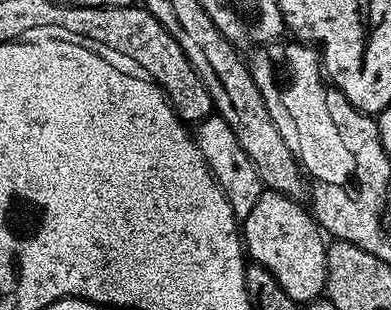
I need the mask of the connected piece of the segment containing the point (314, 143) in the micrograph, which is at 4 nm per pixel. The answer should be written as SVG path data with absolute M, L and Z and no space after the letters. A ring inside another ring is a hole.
M305 42L293 43L281 45L284 82L281 79L277 80L274 88L278 94L284 94L284 110L286 110L286 114L290 114L290 118L296 124L298 142L302 144L302 156L308 164L308 170L312 170L312 174L318 174L320 178L324 178L328 170L332 172L332 168L338 168L346 176L346 172L350 170L348 152L346 152L346 148L342 148L342 140L338 140L338 132L334 132L334 124L330 124L330 120L326 120L326 108L322 108L324 69L319 49ZM334 160L340 164L334 166L332 164Z

